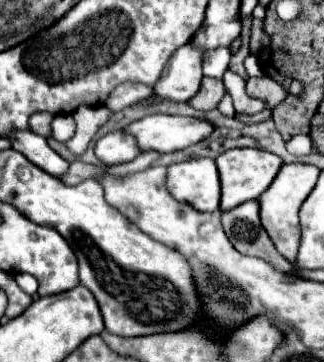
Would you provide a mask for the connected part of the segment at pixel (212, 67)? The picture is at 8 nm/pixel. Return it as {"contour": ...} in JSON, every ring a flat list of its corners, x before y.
{"contour":[[214,50,210,52,210,56,206,58,206,64,204,64,204,76,212,76,212,78,222,78,224,70,228,68,228,62,230,62,230,50]]}

